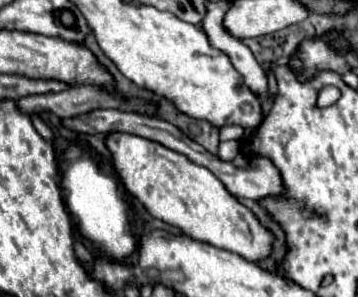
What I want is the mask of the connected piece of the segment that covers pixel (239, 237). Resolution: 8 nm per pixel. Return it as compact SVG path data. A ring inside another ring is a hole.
M109 132L105 136L105 146L113 156L113 166L123 186L147 208L151 216L179 226L195 240L235 252L249 262L269 256L273 234L259 224L249 208L225 190L223 182L213 172L191 162L183 154L161 146L159 142L127 132Z

